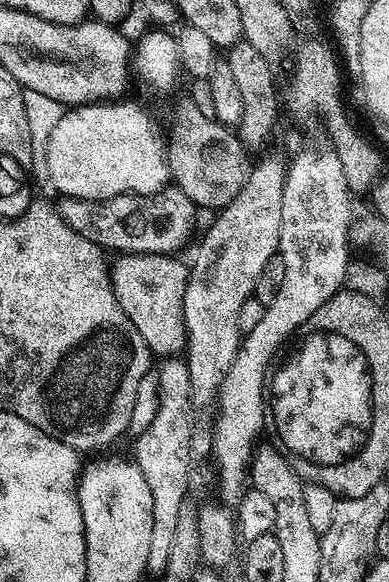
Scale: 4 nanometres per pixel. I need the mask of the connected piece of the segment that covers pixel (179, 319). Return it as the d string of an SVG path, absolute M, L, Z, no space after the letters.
M128 253L113 262L110 273L124 315L132 319L132 327L140 331L140 339L144 339L147 349L158 359L177 358L186 347L184 291L188 269L176 258L160 253Z

